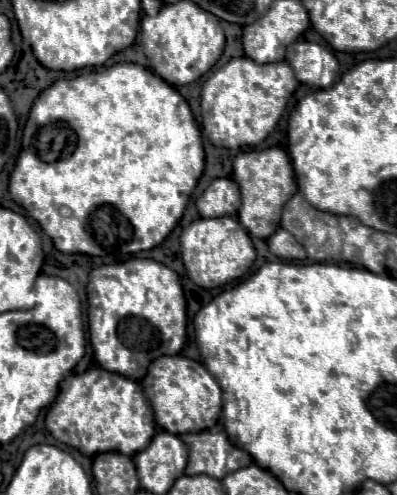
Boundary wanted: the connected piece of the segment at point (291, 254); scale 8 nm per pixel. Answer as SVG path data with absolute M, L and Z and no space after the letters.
M278 229L270 239L268 239L268 247L276 257L282 257L286 261L302 261L308 259L308 253L304 251L304 247L294 239L292 233Z

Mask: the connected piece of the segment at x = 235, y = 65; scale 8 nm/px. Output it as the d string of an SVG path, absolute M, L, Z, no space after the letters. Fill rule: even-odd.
M250 57L230 59L215 69L202 87L202 127L214 147L240 149L262 143L282 117L298 81L286 61L260 65Z

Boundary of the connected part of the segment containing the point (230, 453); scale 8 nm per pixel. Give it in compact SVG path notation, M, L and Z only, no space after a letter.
M220 427L202 433L186 433L182 441L190 449L186 475L206 473L208 477L224 479L228 473L252 465L252 457L234 447Z

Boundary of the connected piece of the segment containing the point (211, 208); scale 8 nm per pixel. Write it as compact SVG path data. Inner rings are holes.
M214 179L196 205L202 217L236 215L236 209L240 205L238 187L230 179Z

